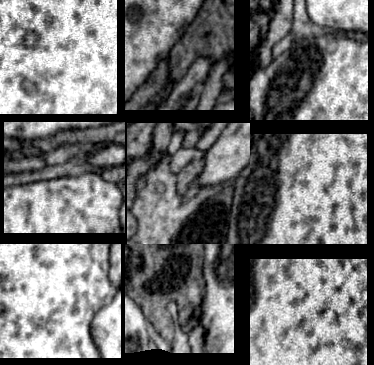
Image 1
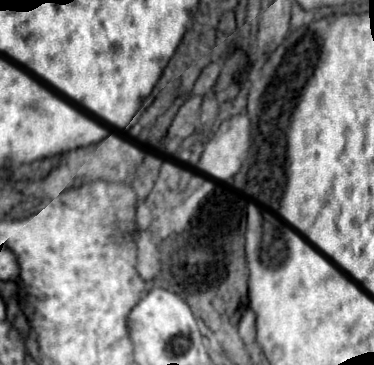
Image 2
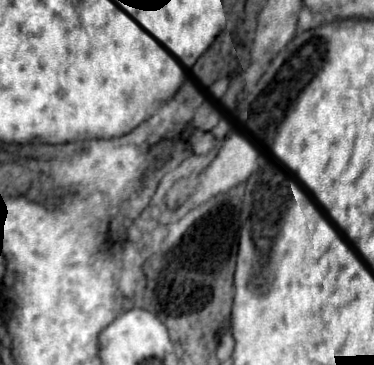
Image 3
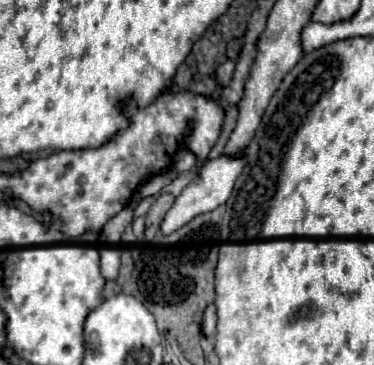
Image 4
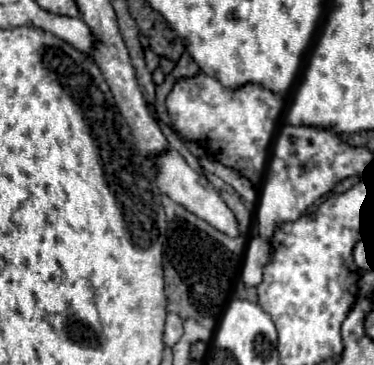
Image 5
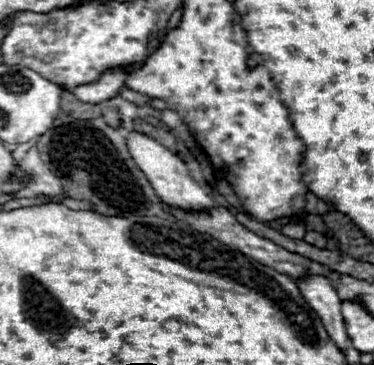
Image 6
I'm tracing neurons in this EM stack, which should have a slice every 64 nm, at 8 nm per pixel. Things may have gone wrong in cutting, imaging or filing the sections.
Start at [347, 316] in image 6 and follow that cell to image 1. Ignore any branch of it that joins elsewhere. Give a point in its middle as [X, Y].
[336, 0]

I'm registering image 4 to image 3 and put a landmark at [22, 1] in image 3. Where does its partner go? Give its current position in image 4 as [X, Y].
[24, 14]

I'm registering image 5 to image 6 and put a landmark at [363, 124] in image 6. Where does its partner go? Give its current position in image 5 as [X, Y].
[264, 18]

